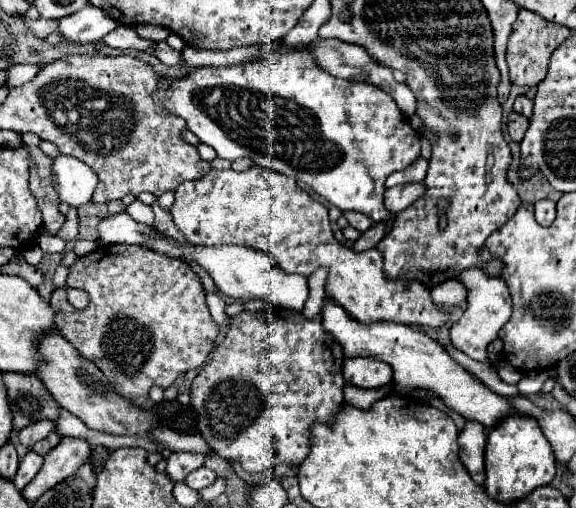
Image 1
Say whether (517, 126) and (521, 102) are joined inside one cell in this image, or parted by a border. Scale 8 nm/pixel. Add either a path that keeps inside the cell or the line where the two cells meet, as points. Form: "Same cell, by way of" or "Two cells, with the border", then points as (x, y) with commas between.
Two cells, with the border (513, 111), (518, 112), (519, 114), (525, 116), (525, 118), (530, 119)

